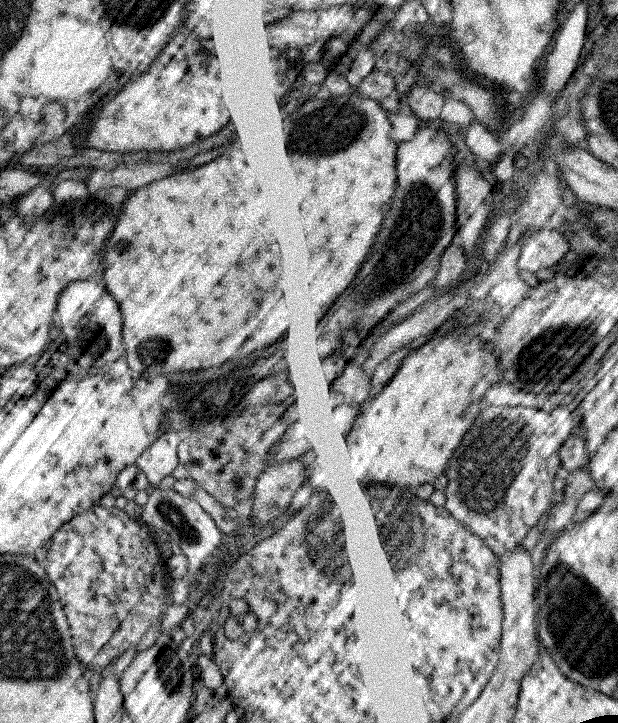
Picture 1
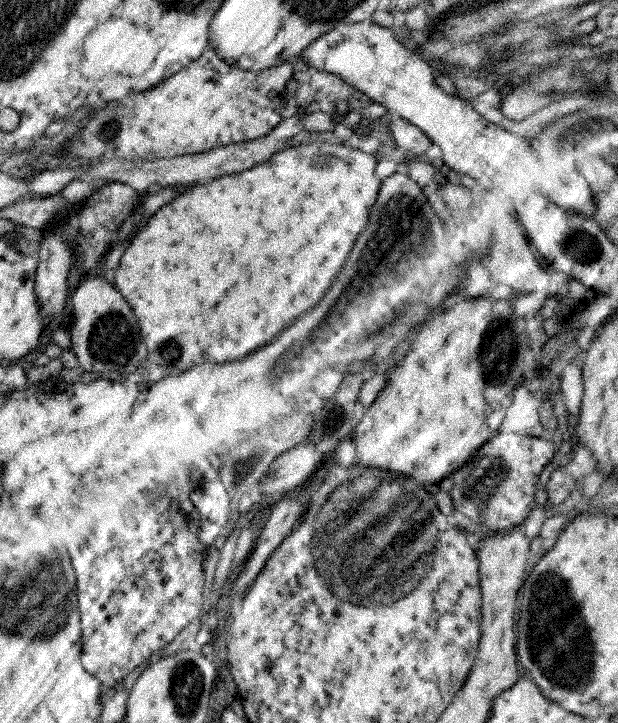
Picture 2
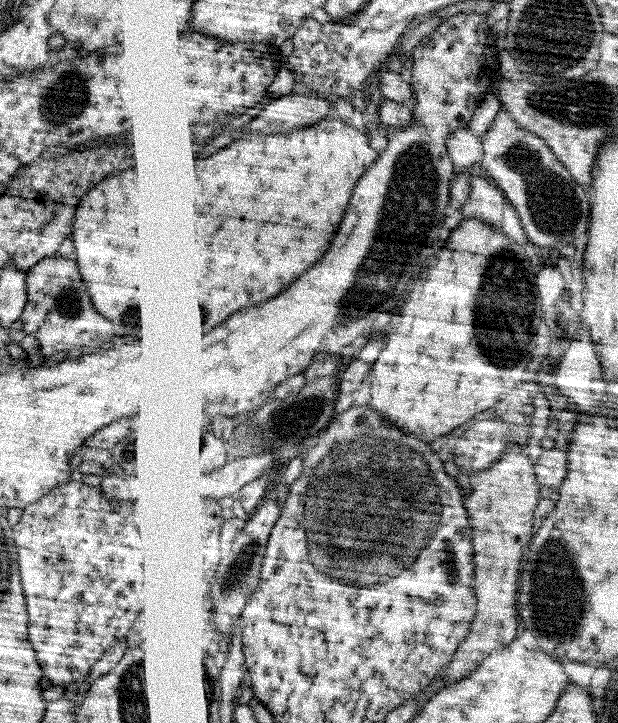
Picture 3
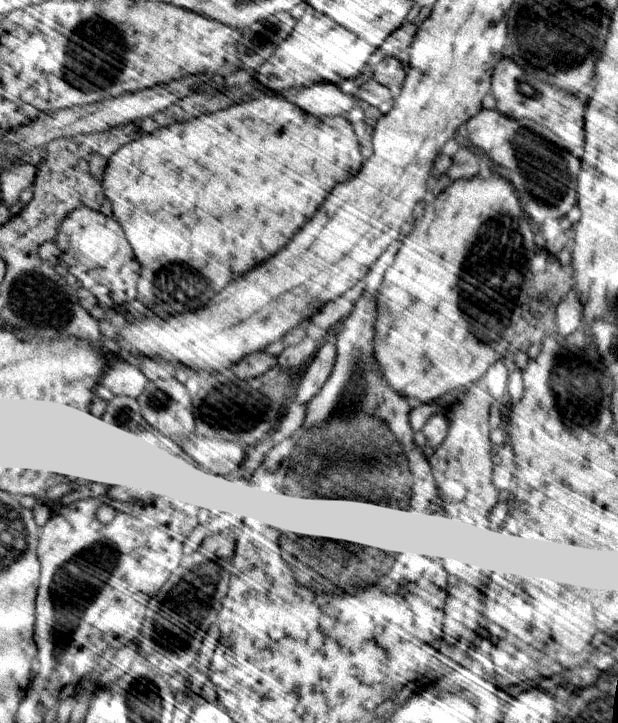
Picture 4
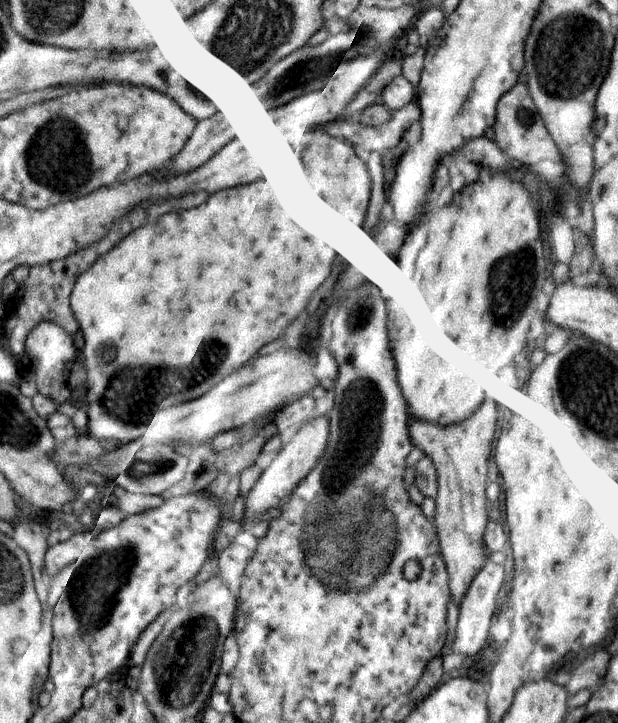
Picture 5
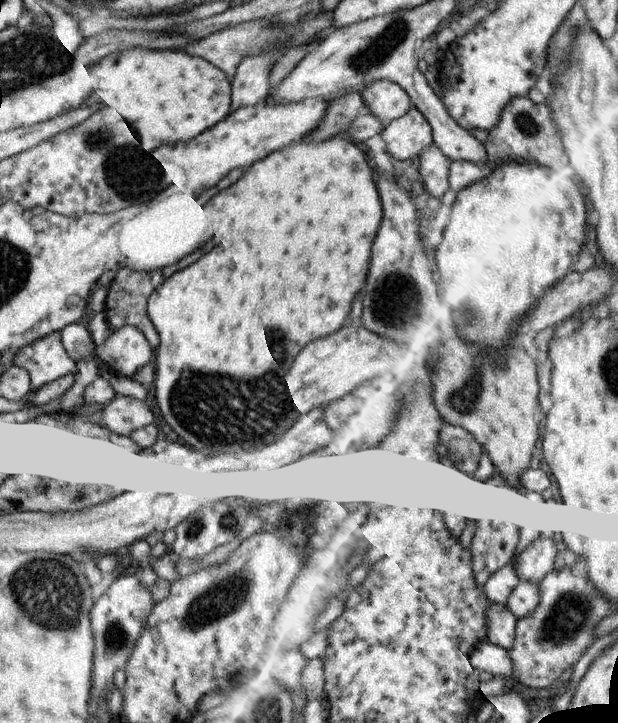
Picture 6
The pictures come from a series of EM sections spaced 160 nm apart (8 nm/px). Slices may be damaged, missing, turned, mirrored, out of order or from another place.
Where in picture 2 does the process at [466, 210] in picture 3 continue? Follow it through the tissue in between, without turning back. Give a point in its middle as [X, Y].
[510, 261]

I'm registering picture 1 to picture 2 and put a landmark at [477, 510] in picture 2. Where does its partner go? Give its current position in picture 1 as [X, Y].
[475, 493]

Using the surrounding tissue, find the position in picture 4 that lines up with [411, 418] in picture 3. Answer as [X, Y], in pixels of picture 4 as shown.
[391, 399]

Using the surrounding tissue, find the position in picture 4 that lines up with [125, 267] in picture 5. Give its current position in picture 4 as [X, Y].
[148, 171]

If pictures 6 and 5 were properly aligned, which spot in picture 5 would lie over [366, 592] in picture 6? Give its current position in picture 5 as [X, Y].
[292, 547]

